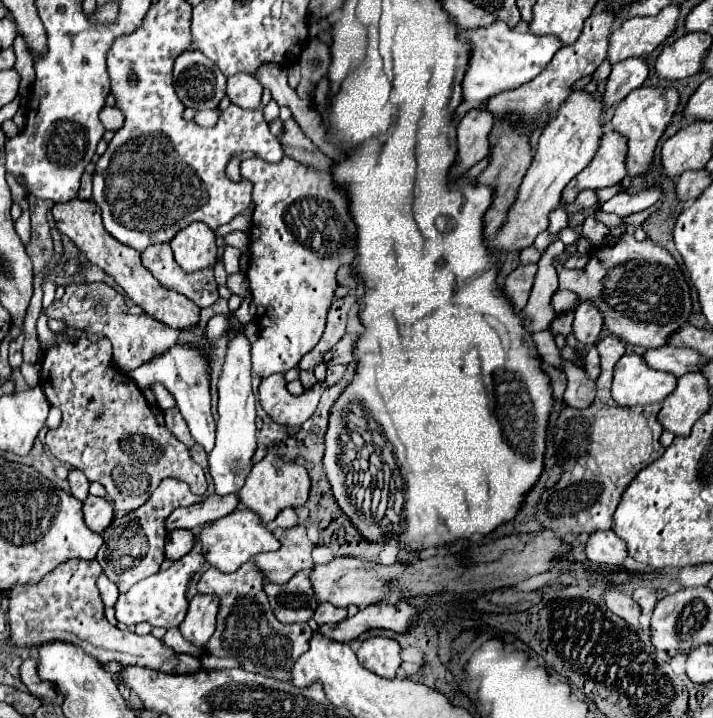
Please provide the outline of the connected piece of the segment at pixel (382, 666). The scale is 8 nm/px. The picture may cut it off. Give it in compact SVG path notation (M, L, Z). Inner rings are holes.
M370 636L362 642L358 654L358 662L384 678L396 678L396 670L402 664L400 644L386 636Z

